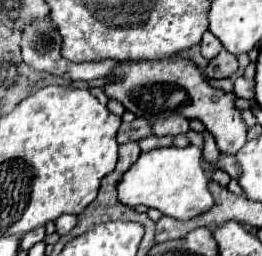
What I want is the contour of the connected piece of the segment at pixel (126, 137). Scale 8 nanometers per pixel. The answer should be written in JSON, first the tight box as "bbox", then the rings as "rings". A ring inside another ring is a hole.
{"bbox":[118,117,150,145],"rings":[[[136,117],[132,123],[122,123],[118,131],[118,143],[122,145],[124,141],[140,141],[148,135],[150,135],[150,121]]]}

